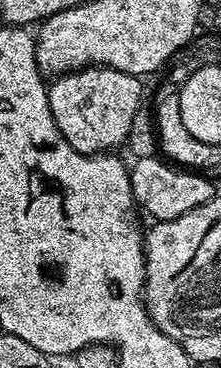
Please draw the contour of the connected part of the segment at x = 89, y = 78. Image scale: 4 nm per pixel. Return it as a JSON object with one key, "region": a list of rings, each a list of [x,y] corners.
{"region":[[[92,65],[56,76],[48,84],[51,117],[63,137],[76,151],[84,155],[113,153],[131,133],[131,121],[143,105],[142,80],[119,69]]]}

